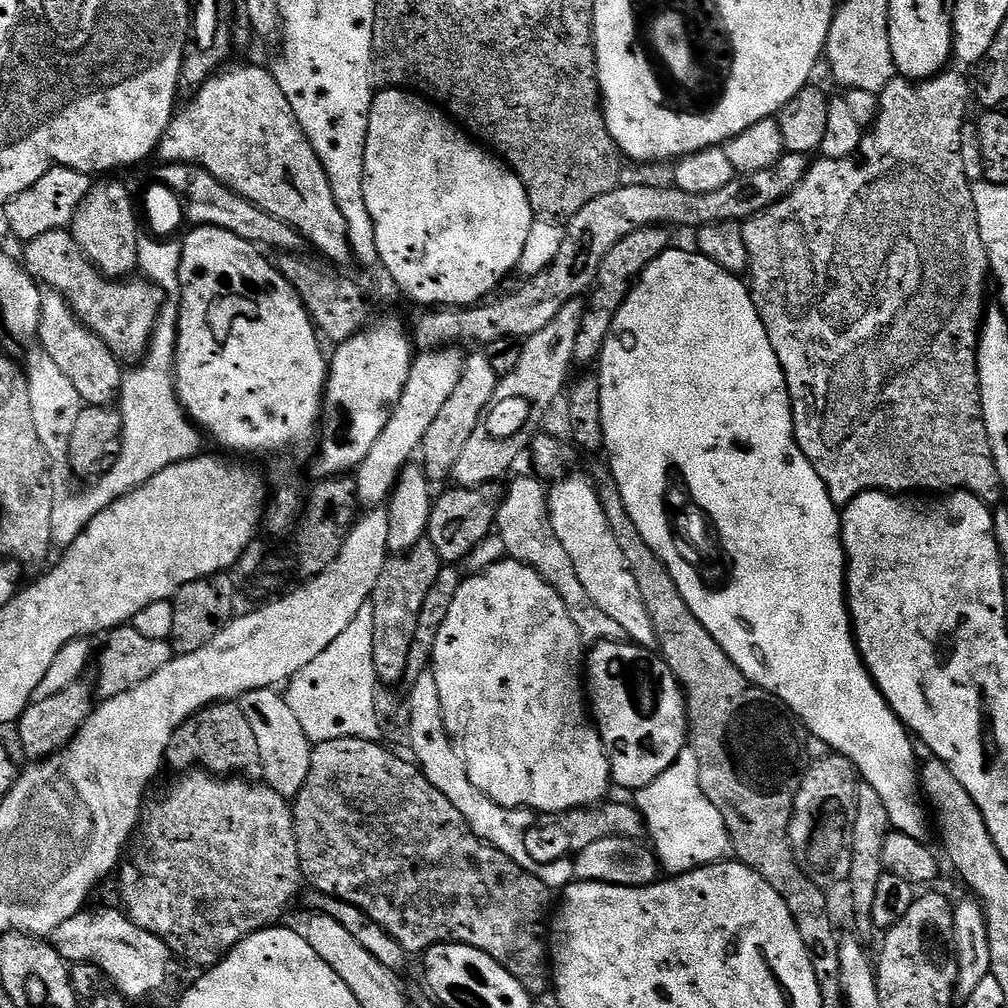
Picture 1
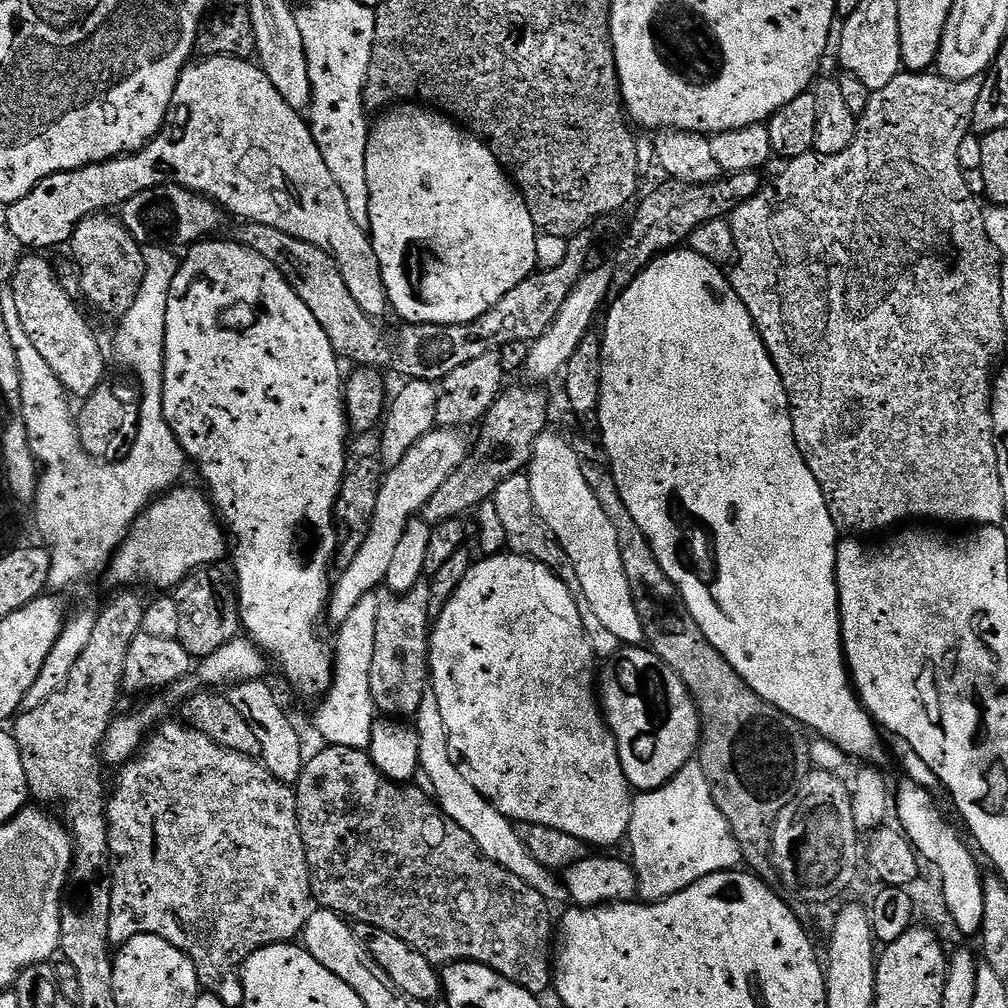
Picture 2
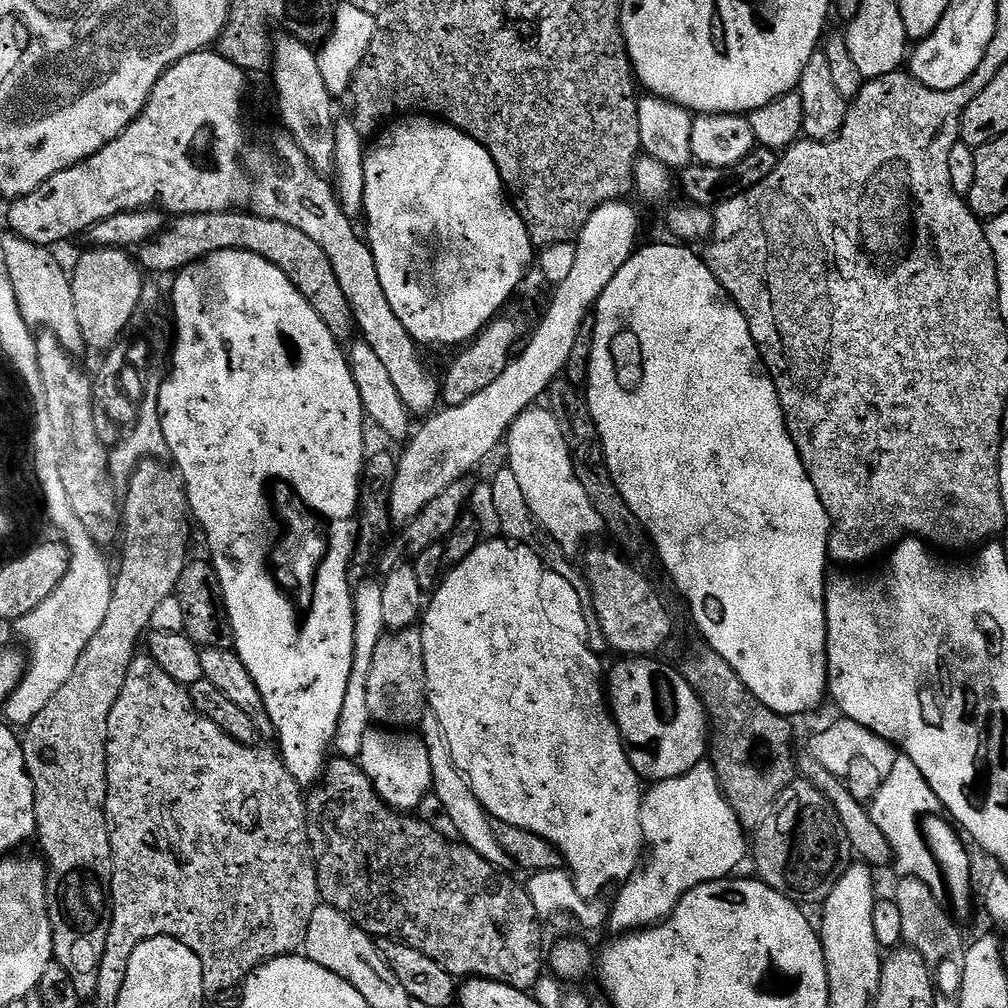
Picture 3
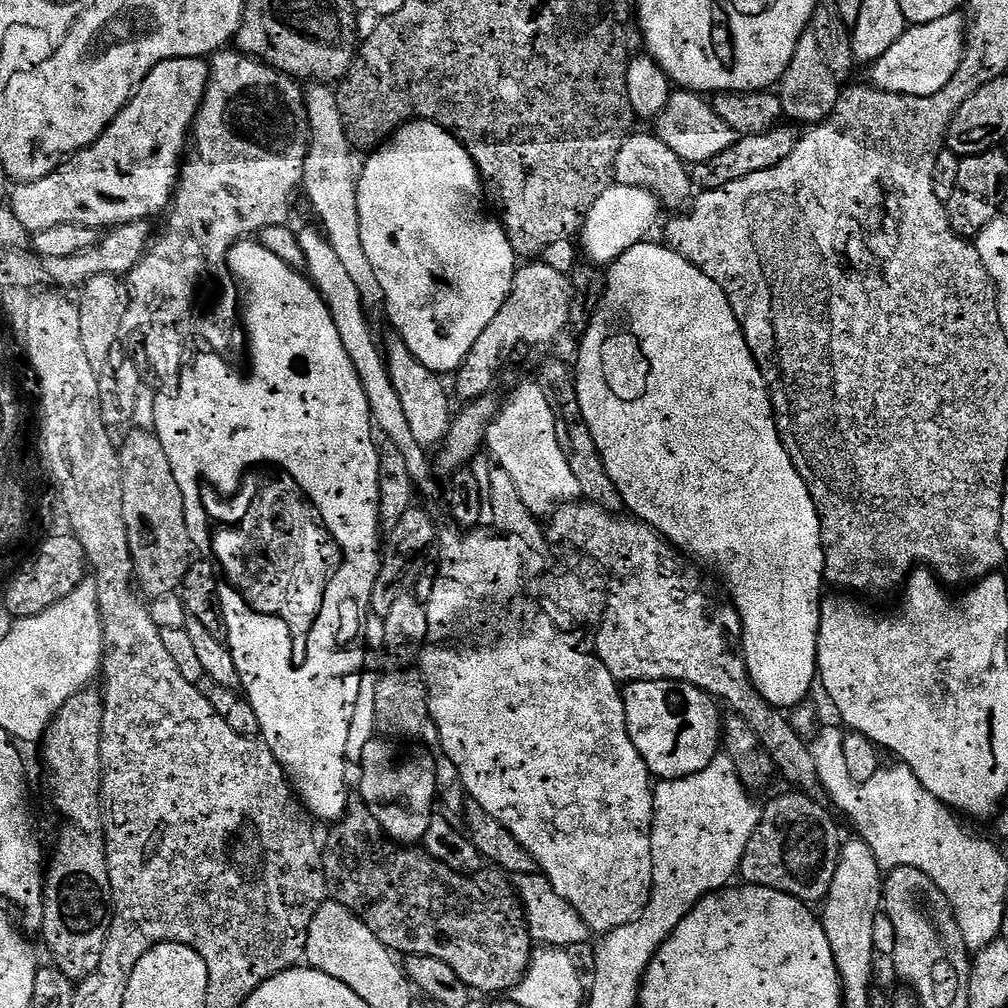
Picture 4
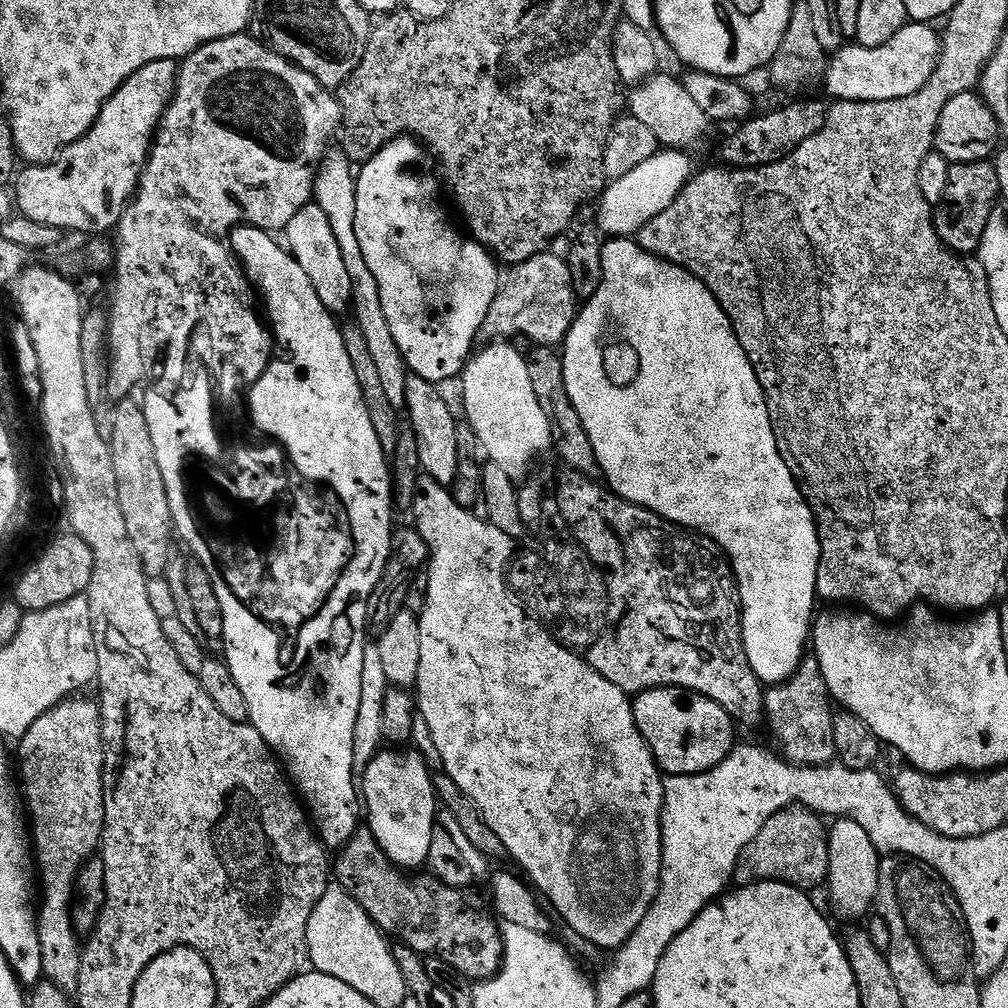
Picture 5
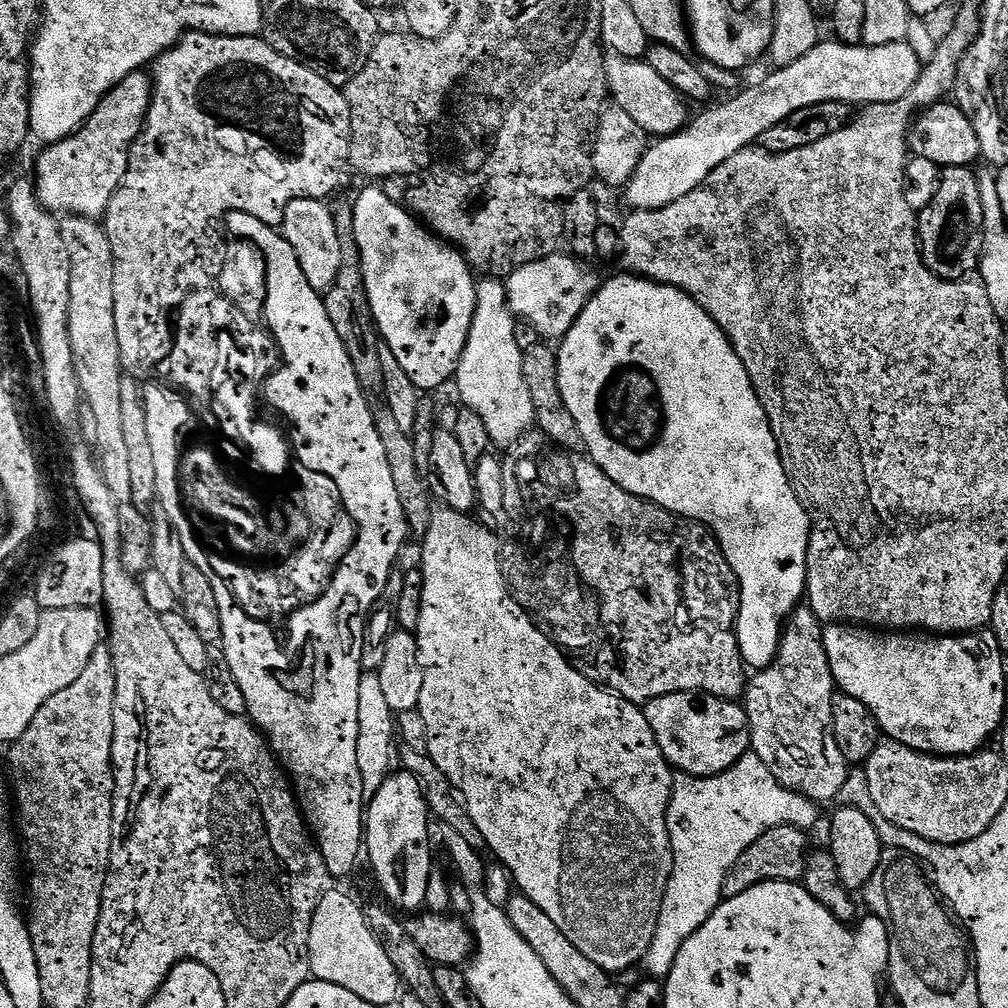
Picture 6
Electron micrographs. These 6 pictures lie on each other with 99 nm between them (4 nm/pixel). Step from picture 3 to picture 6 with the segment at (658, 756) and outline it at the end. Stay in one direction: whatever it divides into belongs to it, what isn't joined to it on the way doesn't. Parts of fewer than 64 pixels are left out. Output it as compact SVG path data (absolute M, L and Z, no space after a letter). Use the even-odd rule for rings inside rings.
M675 692L649 700L643 710L662 754L677 773L717 776L749 755L752 739L743 703L723 700L705 692Z

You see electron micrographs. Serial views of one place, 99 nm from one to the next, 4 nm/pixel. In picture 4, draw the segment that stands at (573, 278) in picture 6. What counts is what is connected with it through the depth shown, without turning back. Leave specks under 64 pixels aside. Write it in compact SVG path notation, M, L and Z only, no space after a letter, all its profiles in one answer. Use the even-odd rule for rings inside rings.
M528 262L525 264L528 265L525 268L523 265L517 271L512 283L512 289L502 306L502 310L498 310L498 314L494 314L494 319L490 321L490 326L486 326L486 330L482 330L482 335L478 338L478 342L474 342L474 350L470 350L470 354L466 354L462 366L455 373L456 392L464 399L464 402L491 393L488 391L491 390L492 383L495 382L496 375L500 372L500 367L505 367L508 364L510 352L518 342L528 342L533 346L548 344L551 340L559 338L560 331L565 331L568 328L568 315L572 309L571 279L567 275L554 270L553 266L548 266L543 262Z

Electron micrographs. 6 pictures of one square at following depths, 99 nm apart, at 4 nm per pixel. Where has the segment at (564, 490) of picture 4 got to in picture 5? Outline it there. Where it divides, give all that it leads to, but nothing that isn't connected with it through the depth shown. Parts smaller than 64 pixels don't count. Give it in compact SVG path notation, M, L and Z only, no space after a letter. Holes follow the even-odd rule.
M492 342L485 352L477 351L469 359L463 373L464 380L464 412L468 415L468 424L472 432L484 443L487 459L493 464L502 466L506 474L517 482L523 482L532 468L532 463L553 447L552 421L546 410L542 410L542 402L538 402L538 394L534 394L534 382L530 382L530 370L525 356L518 353L508 342Z

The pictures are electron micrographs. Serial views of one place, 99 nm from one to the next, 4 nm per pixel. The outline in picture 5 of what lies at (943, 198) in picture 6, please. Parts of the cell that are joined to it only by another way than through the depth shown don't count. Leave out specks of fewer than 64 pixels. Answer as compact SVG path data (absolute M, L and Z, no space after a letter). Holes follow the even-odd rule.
M979 160L973 164L952 165L946 198L934 212L938 238L950 251L957 254L979 253L990 214L998 206L1000 199L1000 183L995 163Z

